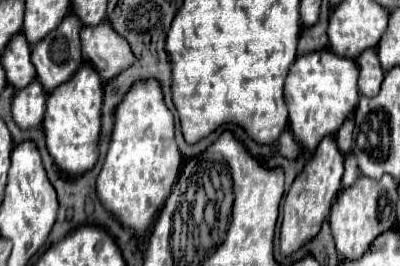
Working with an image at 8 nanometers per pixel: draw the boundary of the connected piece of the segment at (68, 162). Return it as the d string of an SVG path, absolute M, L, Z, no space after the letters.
M79 67L79 75L63 87L55 87L47 95L47 111L43 119L43 131L47 137L47 149L55 163L69 175L81 175L95 165L97 159L97 139L101 129L101 101L103 101L103 81L95 75L93 67Z

